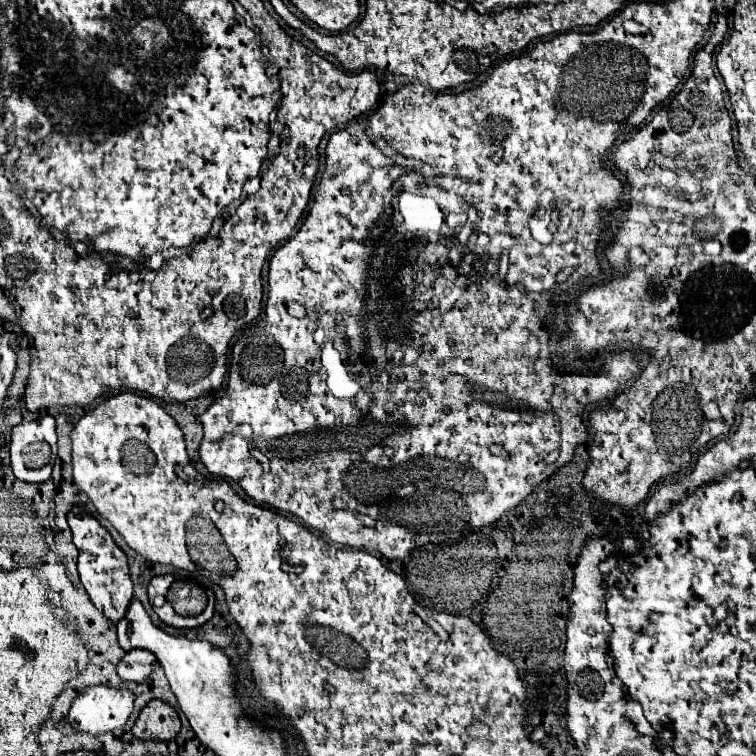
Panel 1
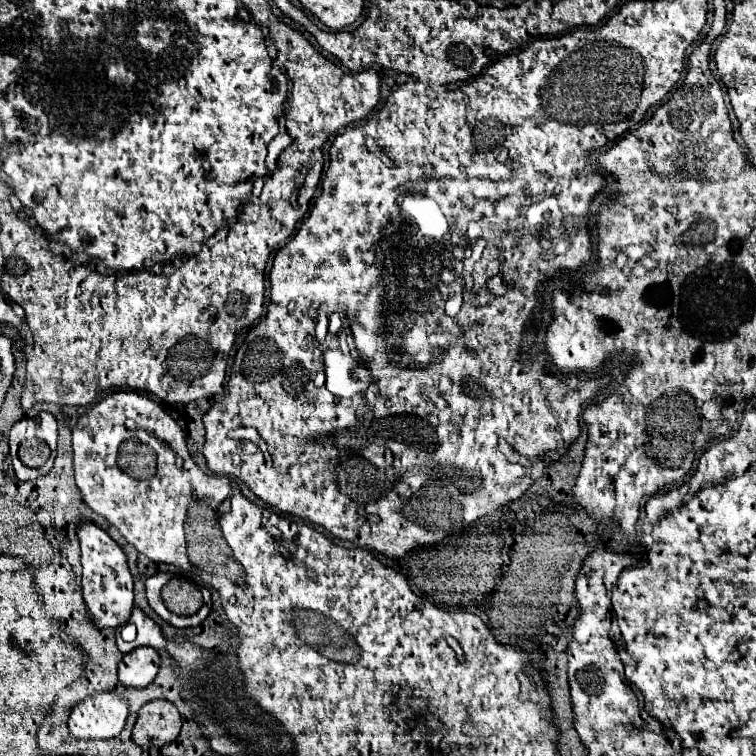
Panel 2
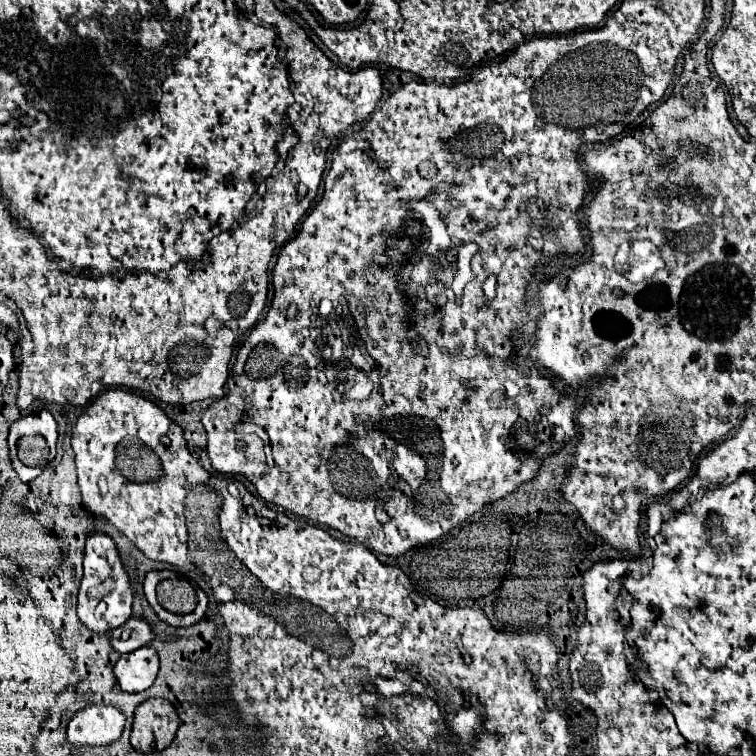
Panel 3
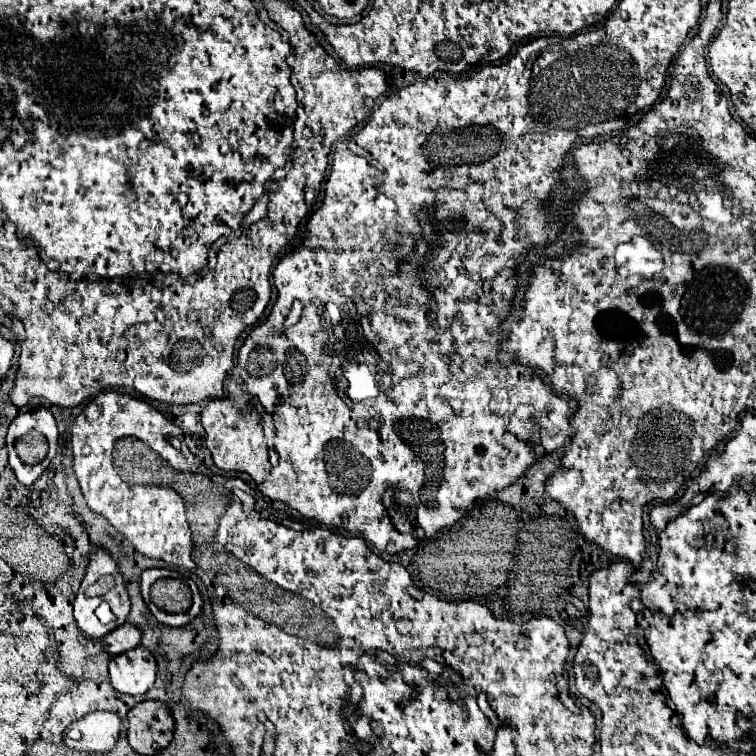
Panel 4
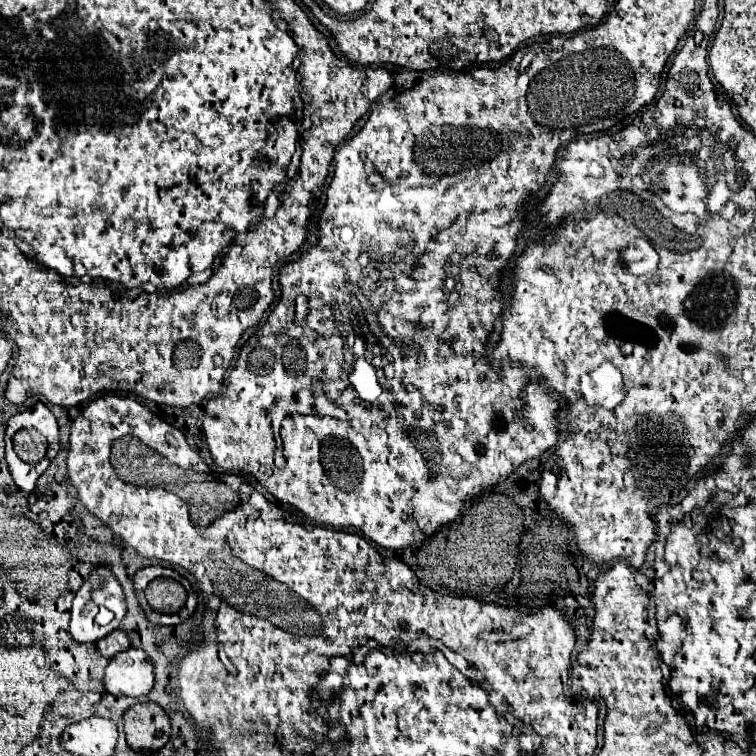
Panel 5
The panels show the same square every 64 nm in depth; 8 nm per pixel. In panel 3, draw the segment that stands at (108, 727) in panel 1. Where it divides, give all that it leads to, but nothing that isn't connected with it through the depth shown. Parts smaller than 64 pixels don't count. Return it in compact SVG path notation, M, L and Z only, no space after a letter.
M90 704L68 722L68 740L72 744L92 744L102 746L118 740L124 730L124 714L118 706Z

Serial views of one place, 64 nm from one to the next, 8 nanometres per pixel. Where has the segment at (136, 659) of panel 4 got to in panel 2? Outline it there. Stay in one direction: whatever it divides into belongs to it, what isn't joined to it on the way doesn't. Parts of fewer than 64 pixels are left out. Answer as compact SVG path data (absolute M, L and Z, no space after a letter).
M142 646L138 650L132 650L130 654L124 654L124 658L118 664L118 678L124 686L144 688L158 674L158 666L160 666L158 652L148 646Z

